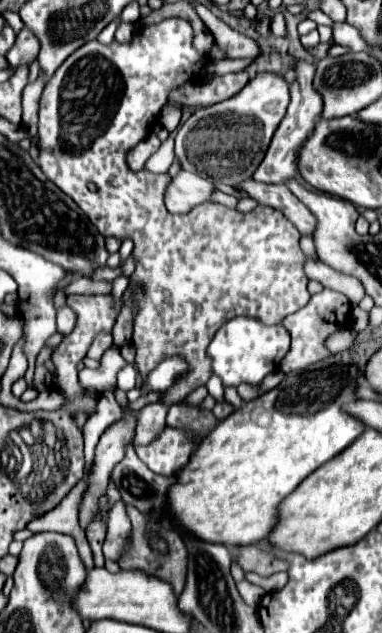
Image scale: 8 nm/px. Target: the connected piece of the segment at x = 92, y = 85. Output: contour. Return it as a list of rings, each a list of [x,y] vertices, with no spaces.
[[[169,17],[169,19],[163,19],[161,23],[157,25],[151,25],[151,27],[143,27],[139,33],[135,33],[133,41],[127,43],[127,45],[121,45],[121,43],[111,43],[109,47],[101,45],[99,41],[89,41],[85,43],[81,49],[77,49],[75,53],[71,53],[71,57],[67,57],[67,61],[63,61],[63,65],[59,65],[59,69],[55,71],[55,77],[51,77],[51,81],[45,85],[43,89],[43,95],[41,95],[41,109],[39,109],[39,121],[37,121],[37,137],[39,137],[39,157],[37,157],[37,165],[41,167],[41,171],[47,175],[49,181],[53,181],[63,193],[67,193],[77,205],[79,209],[83,209],[83,213],[87,213],[89,221],[99,229],[99,233],[103,233],[103,237],[115,237],[119,241],[123,239],[131,239],[133,241],[133,257],[135,257],[135,271],[131,273],[129,277],[129,285],[139,285],[139,289],[135,289],[131,293],[131,299],[133,299],[133,309],[135,309],[135,317],[133,317],[133,337],[131,337],[131,343],[137,351],[137,359],[135,359],[135,367],[137,371],[141,373],[143,377],[143,383],[147,379],[147,375],[155,369],[155,365],[159,365],[163,359],[167,357],[183,357],[187,361],[187,373],[181,375],[173,387],[161,391],[161,401],[163,405],[173,405],[173,403],[179,403],[181,399],[185,399],[191,391],[195,391],[197,387],[205,385],[211,377],[211,359],[207,357],[207,345],[211,343],[213,335],[219,331],[219,327],[223,323],[227,323],[229,319],[233,317],[255,317],[267,325],[277,325],[281,323],[287,315],[299,311],[301,307],[307,305],[309,301],[309,291],[307,291],[307,275],[303,273],[303,261],[307,259],[305,253],[301,251],[299,247],[299,233],[297,229],[291,225],[291,221],[287,221],[287,217],[283,217],[283,213],[279,213],[277,209],[271,209],[271,207],[265,207],[265,205],[257,205],[253,211],[249,213],[241,213],[237,209],[227,209],[219,203],[213,203],[213,201],[207,201],[207,203],[201,203],[197,205],[195,209],[191,209],[191,213],[183,213],[183,215],[173,215],[167,211],[165,203],[163,203],[163,195],[165,195],[165,189],[167,185],[171,183],[171,175],[169,173],[147,173],[147,175],[141,175],[141,173],[135,173],[129,169],[125,157],[127,153],[147,137],[147,129],[157,121],[159,117],[159,111],[163,109],[163,105],[167,103],[167,95],[173,87],[185,83],[191,79],[197,79],[201,75],[201,69],[207,65],[207,59],[195,51],[193,47],[193,29],[189,25],[187,19],[179,19],[179,17]]]

